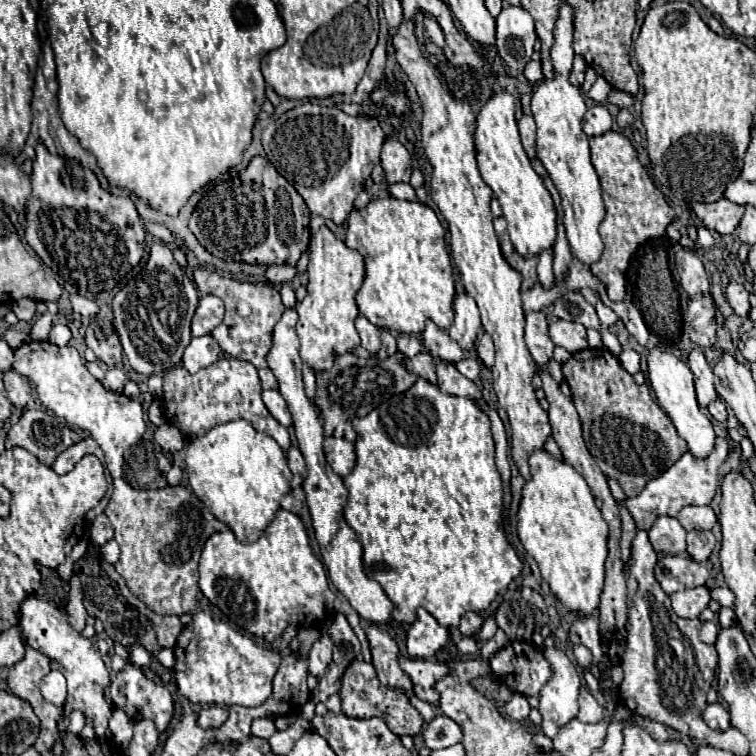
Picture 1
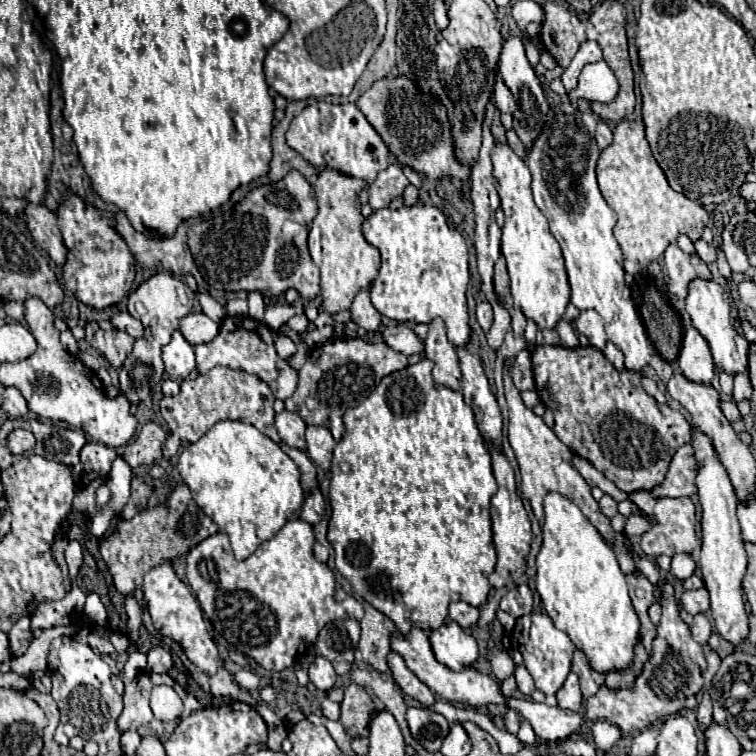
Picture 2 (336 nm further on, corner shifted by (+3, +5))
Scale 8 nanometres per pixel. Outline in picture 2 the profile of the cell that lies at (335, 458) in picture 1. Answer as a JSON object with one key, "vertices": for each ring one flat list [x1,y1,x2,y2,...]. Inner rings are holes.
{"vertices":[[308,426,306,442,308,442,308,454,314,460,314,464,328,470,332,462,332,450,336,446,336,440,332,438,330,430,324,426]]}

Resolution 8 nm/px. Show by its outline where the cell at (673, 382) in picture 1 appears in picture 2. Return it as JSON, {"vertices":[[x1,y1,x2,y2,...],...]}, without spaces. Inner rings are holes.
{"vertices":[[692,432,692,446,696,450,696,458,700,464,696,486,698,496,702,504,702,554,700,554,700,568,702,578,706,584,706,590,710,592,710,610,716,624,718,634,728,640,734,646,740,646,744,640,748,640,748,614,744,610,742,602,742,578,746,574,746,552,744,552,744,540,740,536,740,526,736,518,736,494,734,486,720,464,714,446,710,444,708,436,700,432]]}

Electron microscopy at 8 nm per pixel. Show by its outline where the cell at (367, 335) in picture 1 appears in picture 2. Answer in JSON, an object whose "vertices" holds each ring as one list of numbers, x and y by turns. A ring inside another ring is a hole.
{"vertices":[[396,324,396,326,386,326,380,328,384,334,384,340,388,346,392,346,394,350,410,356,410,354,420,354,424,356,424,342,416,336,416,332,412,328,408,328,406,324]]}

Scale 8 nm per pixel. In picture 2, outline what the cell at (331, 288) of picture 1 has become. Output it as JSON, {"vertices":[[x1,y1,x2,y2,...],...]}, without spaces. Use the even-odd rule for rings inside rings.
{"vertices":[[324,168,316,182,314,194,318,200,318,214,312,220,308,248,314,264,320,268,320,286,322,286,322,310,324,312,340,312,348,310,356,292,370,286,370,282,378,276,380,270,380,252,370,246,362,236,364,216,360,214,358,194,364,188,364,180,350,178,346,174,338,174,338,170]]}

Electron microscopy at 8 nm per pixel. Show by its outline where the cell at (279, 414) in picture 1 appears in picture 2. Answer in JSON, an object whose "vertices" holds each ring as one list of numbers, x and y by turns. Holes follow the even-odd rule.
{"vertices":[[288,410,280,412,276,416,276,428,278,428,278,434,286,446,306,452,306,438,304,438,306,424,298,414,288,412]]}

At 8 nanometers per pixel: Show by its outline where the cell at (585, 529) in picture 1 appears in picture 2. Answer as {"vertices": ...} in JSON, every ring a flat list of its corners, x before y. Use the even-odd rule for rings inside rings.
{"vertices":[[550,492,544,498,544,512,542,548,536,558,536,590,544,610,554,626,566,632,574,646,584,652,596,672,608,674,630,668,640,622,632,608,626,576,618,566,614,550,568,498]]}

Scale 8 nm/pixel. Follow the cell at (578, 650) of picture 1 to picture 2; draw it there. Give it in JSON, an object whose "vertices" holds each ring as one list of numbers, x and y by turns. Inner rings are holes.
{"vertices":[[574,672,568,674,566,682,562,684,562,688,556,692,558,698,558,706,566,708,566,710,574,710,578,712,582,706,582,692,580,692,580,684,578,684,578,676]]}

